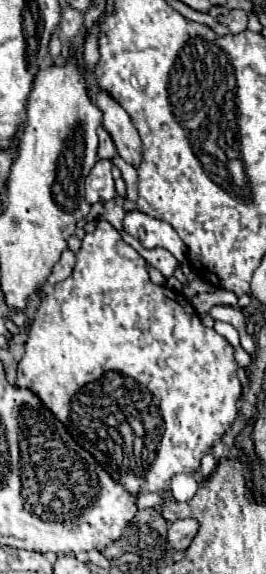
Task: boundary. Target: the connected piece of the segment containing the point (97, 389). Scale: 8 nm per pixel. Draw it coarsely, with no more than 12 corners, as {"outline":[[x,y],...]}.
{"outline":[[108,221],[16,385],[128,493],[238,413],[232,345]]}

